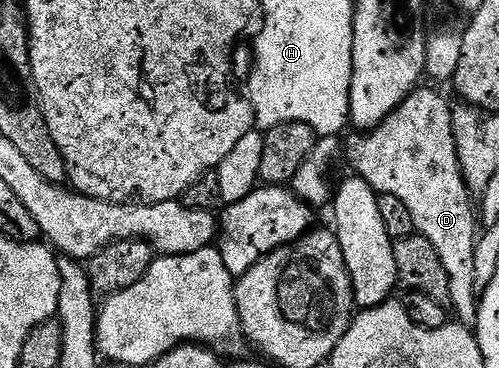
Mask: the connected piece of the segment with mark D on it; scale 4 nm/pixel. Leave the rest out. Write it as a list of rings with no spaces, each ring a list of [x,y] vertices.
[[[419,88],[391,112],[376,129],[369,132],[351,133],[351,138],[344,142],[344,158],[350,161],[350,166],[357,177],[369,184],[377,195],[387,194],[396,196],[408,208],[414,221],[417,233],[436,248],[436,256],[440,256],[440,264],[444,264],[444,272],[448,272],[448,292],[450,293],[449,305],[459,323],[471,328],[478,325],[478,303],[480,291],[476,288],[476,230],[474,234],[474,222],[476,226],[476,206],[472,201],[470,189],[462,179],[460,160],[456,152],[456,140],[452,120],[454,110],[434,90]]]

